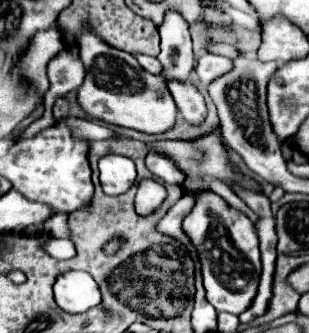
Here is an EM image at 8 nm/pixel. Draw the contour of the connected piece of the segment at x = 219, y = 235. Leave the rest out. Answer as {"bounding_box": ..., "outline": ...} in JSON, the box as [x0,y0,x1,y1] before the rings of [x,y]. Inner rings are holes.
{"bounding_box":[182,193,262,315],"outline":[[[202,193],[182,225],[196,245],[202,261],[206,299],[216,307],[216,311],[230,311],[234,315],[244,313],[248,309],[248,303],[252,303],[256,297],[262,267],[254,223],[244,213],[232,209],[222,197],[214,193]],[[210,229],[212,241],[208,241]]]}

